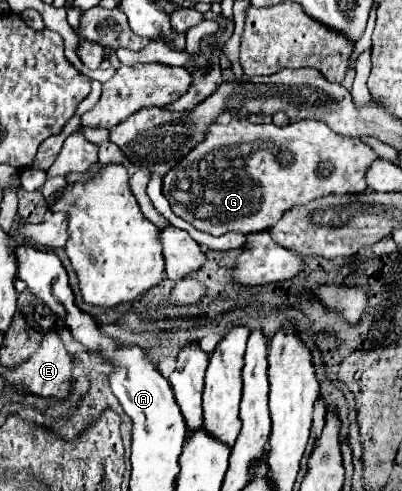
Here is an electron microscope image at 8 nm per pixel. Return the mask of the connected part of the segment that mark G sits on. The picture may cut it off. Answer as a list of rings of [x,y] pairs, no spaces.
[[[231,119],[227,125],[221,125],[221,123],[213,123],[207,133],[205,133],[205,139],[201,143],[197,143],[165,177],[163,177],[163,195],[167,197],[173,213],[177,217],[181,217],[183,221],[191,223],[195,229],[199,231],[205,231],[205,233],[211,233],[215,237],[219,235],[225,235],[229,231],[237,231],[237,233],[257,233],[257,231],[267,231],[271,229],[277,219],[291,207],[295,205],[303,205],[303,203],[309,203],[313,199],[319,199],[319,197],[325,197],[325,195],[333,195],[333,193],[363,193],[367,191],[367,181],[365,181],[365,173],[367,169],[371,167],[371,163],[375,159],[381,159],[369,145],[365,145],[361,139],[355,139],[355,137],[343,137],[343,135],[337,135],[333,129],[327,127],[327,123],[321,123],[321,121],[315,121],[315,119],[303,119],[303,121],[295,121],[295,123],[289,123],[285,127],[279,127],[275,123],[269,123],[269,125],[253,125],[249,121],[239,121],[239,119]]]

